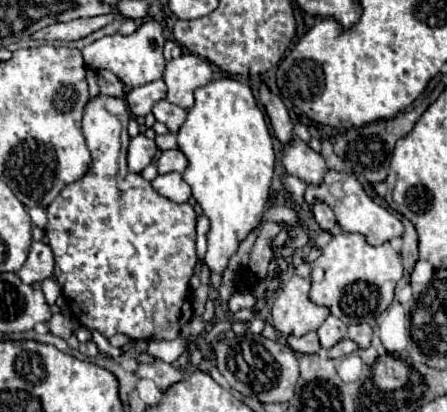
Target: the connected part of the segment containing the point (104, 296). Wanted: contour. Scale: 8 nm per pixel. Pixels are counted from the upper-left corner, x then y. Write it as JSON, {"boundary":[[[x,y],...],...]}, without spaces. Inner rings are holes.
{"boundary":[[[99,94],[99,96],[95,96],[95,98],[91,98],[91,100],[87,102],[85,112],[83,112],[83,136],[85,136],[85,140],[87,140],[87,146],[89,146],[89,152],[91,152],[93,162],[91,162],[89,172],[87,172],[81,180],[77,180],[77,182],[73,182],[73,184],[65,186],[65,188],[61,190],[61,194],[47,206],[49,224],[45,226],[45,234],[47,234],[47,238],[49,238],[49,246],[51,246],[53,254],[55,254],[55,276],[57,276],[57,282],[59,282],[59,286],[61,286],[61,290],[63,290],[63,296],[67,298],[67,304],[69,304],[73,316],[75,316],[81,324],[85,324],[85,326],[89,326],[89,328],[101,332],[105,338],[111,338],[113,334],[119,334],[119,332],[121,332],[121,334],[127,334],[131,340],[167,342],[167,340],[175,340],[175,338],[179,336],[181,328],[183,328],[183,326],[191,320],[191,316],[193,316],[189,280],[191,280],[193,268],[195,268],[195,264],[197,264],[197,254],[195,254],[195,222],[197,222],[195,218],[197,218],[197,216],[195,216],[195,210],[193,210],[189,204],[177,204],[177,202],[171,202],[171,200],[167,200],[165,196],[157,194],[155,188],[151,186],[151,182],[147,182],[143,176],[133,174],[133,172],[128,170],[128,167],[125,166],[126,162],[125,164],[121,164],[124,166],[119,166],[119,150],[126,153],[129,146],[130,136],[127,132],[129,120],[129,110],[127,110],[127,104],[125,104],[123,98]],[[121,116],[124,116],[122,119],[126,119],[126,122],[122,126]]]}

